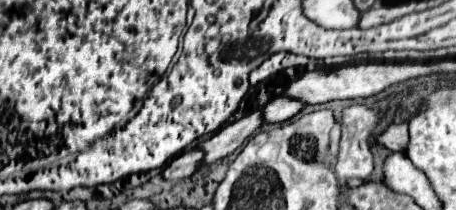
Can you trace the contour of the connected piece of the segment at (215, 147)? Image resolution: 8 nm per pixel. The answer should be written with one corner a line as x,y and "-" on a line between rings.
253,111
245,115
243,119
221,127
217,133
213,133
207,141
201,143
201,149
205,151
205,163
213,163
217,159
227,157
233,153
247,137
251,137
255,131
259,131
265,125
263,113

